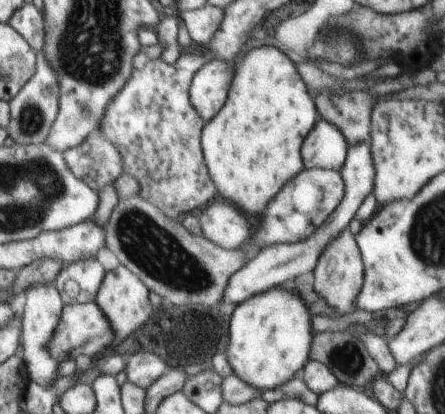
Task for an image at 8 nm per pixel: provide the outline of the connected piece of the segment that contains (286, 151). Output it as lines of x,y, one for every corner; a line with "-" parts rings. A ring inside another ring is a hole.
262,45
253,48
235,66
225,104
205,123
200,143
206,167
217,187
217,195
221,194
226,200
231,200
239,210
255,220
280,188
304,169
301,147
305,137
316,126
317,109
294,59
279,46

